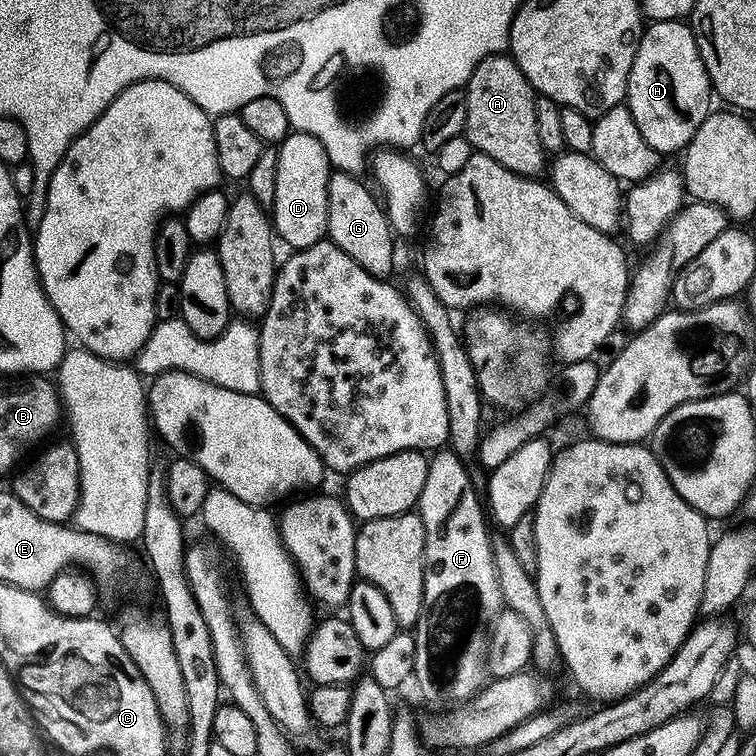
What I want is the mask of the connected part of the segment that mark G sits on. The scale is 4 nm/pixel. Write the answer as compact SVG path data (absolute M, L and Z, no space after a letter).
M333 171L329 176L327 239L350 254L350 258L354 258L354 262L358 262L358 266L371 276L388 278L396 260L396 244L392 241L394 231L377 193L371 188L372 193L360 179L359 175L351 172Z

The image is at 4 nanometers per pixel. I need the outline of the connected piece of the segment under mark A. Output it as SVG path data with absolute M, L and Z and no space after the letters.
M501 54L499 56L488 56L470 74L466 87L466 126L463 136L472 143L473 149L481 156L494 158L506 170L510 170L519 176L539 177L540 171L545 171L546 153L542 141L538 138L538 118L534 118L534 106L538 95L532 83L522 74L522 70L512 61L511 55Z

